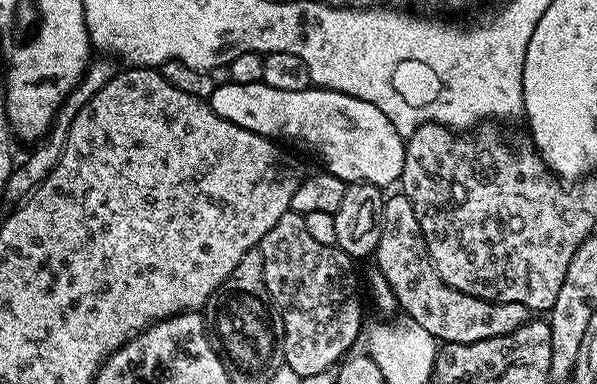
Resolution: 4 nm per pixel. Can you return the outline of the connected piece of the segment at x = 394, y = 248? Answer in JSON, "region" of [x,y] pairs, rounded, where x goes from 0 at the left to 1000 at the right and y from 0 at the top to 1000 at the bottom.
{"region":[[[675,505],[663,508],[647,508],[638,534],[638,607],[628,659],[628,693],[642,724],[648,724],[648,745],[655,745],[662,766],[667,805],[683,831],[709,849],[715,870],[745,896],[781,896],[856,870],[856,859],[869,859],[869,849],[886,836],[889,805],[869,786],[831,792],[749,745],[722,682],[715,630],[688,526]]]}

